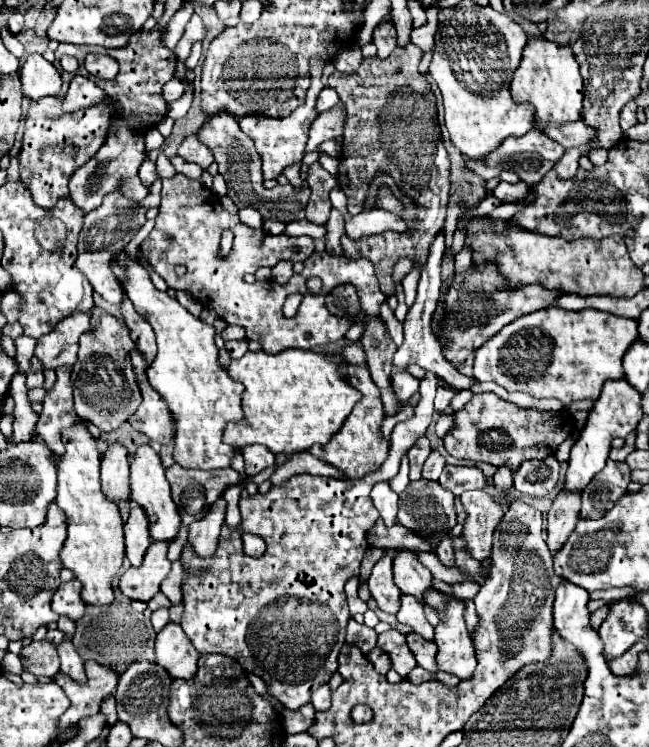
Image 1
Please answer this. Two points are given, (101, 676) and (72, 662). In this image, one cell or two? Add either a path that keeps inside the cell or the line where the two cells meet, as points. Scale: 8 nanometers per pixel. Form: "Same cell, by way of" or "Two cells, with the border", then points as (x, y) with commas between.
Two cells, with the border (59, 672), (62, 675), (67, 675), (68, 677), (70, 677), (70, 679), (76, 681), (76, 683), (86, 684), (87, 675), (85, 672), (85, 662)

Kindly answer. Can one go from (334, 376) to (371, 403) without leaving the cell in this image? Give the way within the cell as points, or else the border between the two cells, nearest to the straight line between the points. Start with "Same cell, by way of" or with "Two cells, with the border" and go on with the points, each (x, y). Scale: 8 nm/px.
Two cells, with the border (349, 365), (347, 366), (347, 382), (350, 382), (354, 387), (356, 387), (356, 389), (358, 389), (358, 391), (360, 391), (361, 399), (358, 403)

